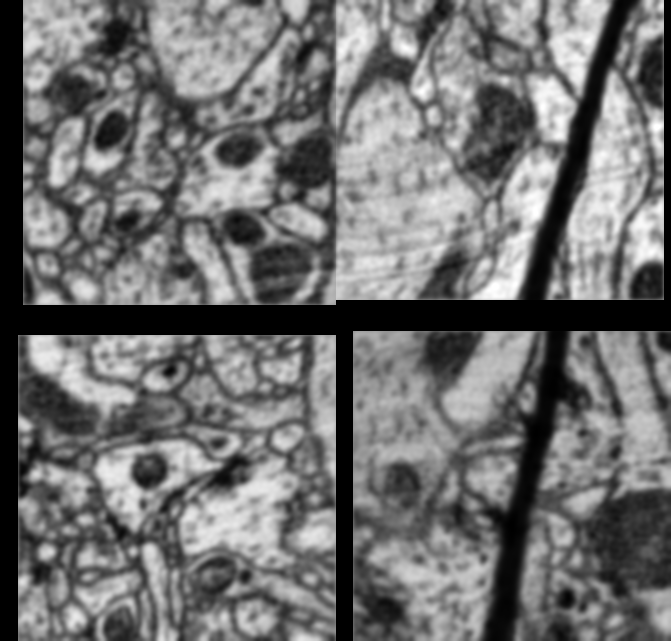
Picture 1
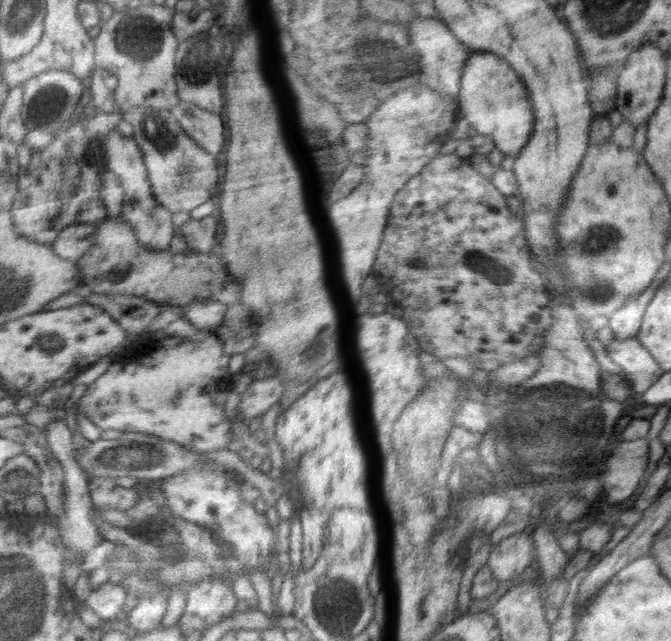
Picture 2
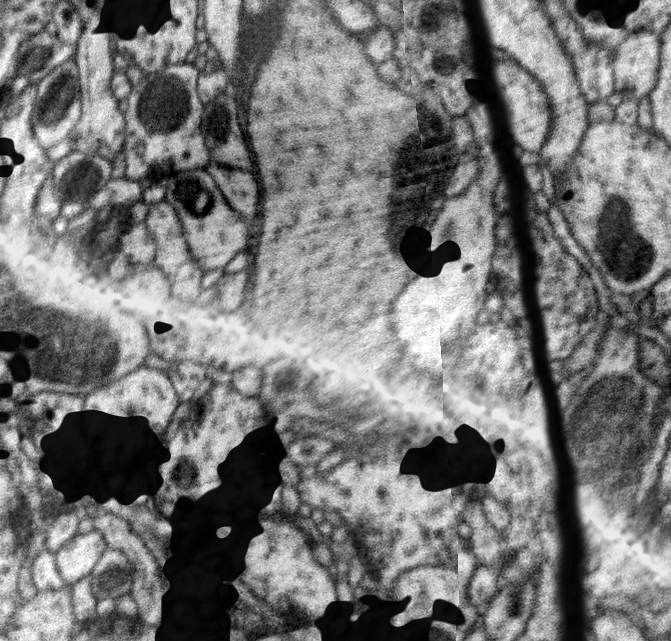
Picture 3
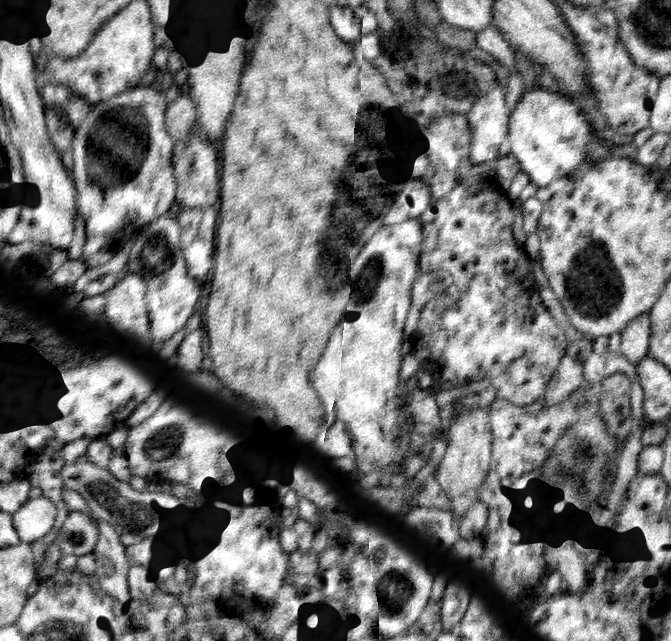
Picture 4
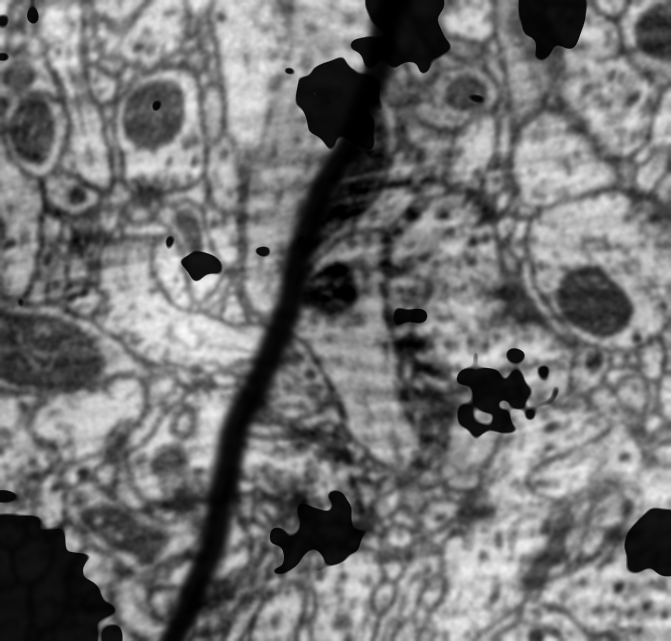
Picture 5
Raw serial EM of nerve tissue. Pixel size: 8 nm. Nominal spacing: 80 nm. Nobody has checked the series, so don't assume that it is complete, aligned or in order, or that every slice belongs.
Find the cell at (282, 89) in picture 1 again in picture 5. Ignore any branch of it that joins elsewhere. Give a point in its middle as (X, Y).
(158, 33)

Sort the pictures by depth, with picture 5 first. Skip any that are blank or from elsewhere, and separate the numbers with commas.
5, 4, 3, 2, 1

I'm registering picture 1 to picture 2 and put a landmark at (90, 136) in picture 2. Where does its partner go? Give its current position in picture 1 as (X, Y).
(172, 245)

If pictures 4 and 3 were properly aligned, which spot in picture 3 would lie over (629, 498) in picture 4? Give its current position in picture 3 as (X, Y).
(664, 446)

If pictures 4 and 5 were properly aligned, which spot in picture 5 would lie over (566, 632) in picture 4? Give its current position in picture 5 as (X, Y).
(583, 599)

